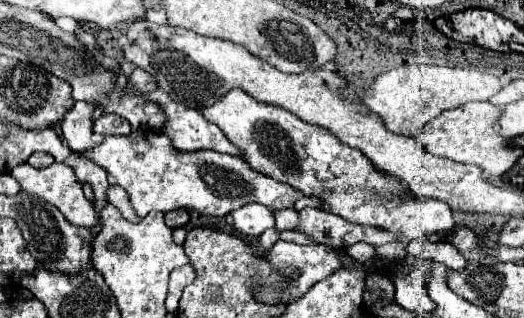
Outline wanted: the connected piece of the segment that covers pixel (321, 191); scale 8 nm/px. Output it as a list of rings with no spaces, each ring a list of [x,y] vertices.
[[[242,89],[228,91],[214,105],[204,107],[202,115],[222,129],[254,171],[288,183],[306,197],[318,197],[328,211],[350,223],[394,231],[406,245],[416,237],[454,227],[450,207],[442,201],[406,197],[406,187],[398,179],[376,171],[358,149],[344,145],[324,127],[310,125],[274,105],[258,103]]]

